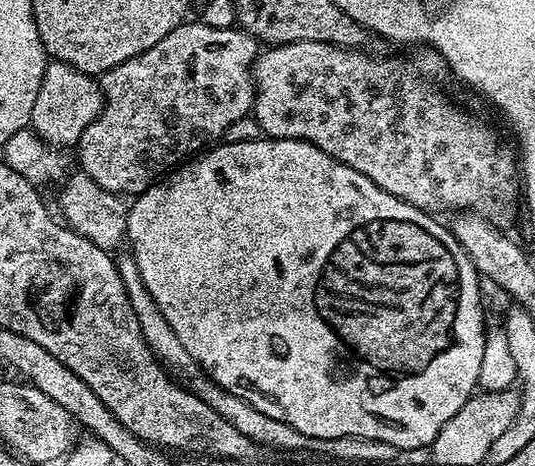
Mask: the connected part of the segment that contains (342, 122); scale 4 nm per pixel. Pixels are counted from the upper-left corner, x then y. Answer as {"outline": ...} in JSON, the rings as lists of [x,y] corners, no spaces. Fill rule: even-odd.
{"outline":[[[299,41],[298,43],[290,43],[289,45],[274,45],[265,48],[263,52],[257,56],[255,63],[252,64],[252,80],[256,87],[256,100],[254,102],[254,116],[258,124],[260,125],[260,132],[265,138],[271,139],[277,137],[278,139],[290,139],[291,137],[295,141],[309,141],[314,147],[318,147],[322,151],[326,151],[326,155],[330,155],[334,159],[338,159],[338,163],[346,163],[346,167],[354,167],[354,171],[358,171],[362,175],[366,175],[366,179],[370,179],[370,183],[374,183],[378,187],[382,187],[382,191],[386,191],[390,195],[394,195],[398,199],[402,199],[406,203],[410,203],[414,207],[423,209],[426,213],[431,213],[433,215],[444,215],[447,209],[452,209],[451,211],[467,211],[479,215],[481,218],[487,219],[491,224],[497,227],[508,227],[506,225],[510,224],[512,220],[516,217],[516,197],[518,201],[518,161],[512,153],[507,149],[506,146],[500,142],[500,137],[487,125],[484,121],[479,121],[476,117],[471,117],[468,113],[463,113],[456,105],[451,105],[450,102],[444,98],[444,93],[442,90],[436,86],[436,81],[440,81],[444,76],[448,77],[450,70],[447,65],[445,65],[442,55],[434,49],[427,47],[421,48],[419,50],[421,53],[416,53],[413,57],[371,57],[368,51],[364,49],[343,49],[337,45],[331,45],[330,43],[310,43],[309,41]]]}

